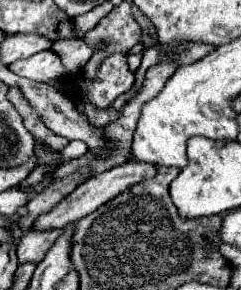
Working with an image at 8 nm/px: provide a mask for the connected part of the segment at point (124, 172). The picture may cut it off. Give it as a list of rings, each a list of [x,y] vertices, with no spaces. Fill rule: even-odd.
[[[125,162],[125,164],[117,166],[117,168],[105,170],[103,174],[93,176],[93,178],[89,178],[87,182],[83,182],[83,184],[79,186],[79,190],[75,190],[73,194],[69,194],[67,200],[59,202],[59,206],[55,206],[55,210],[51,210],[49,214],[39,216],[39,218],[35,220],[35,224],[33,224],[33,228],[35,228],[35,230],[47,230],[47,228],[61,228],[61,226],[67,226],[67,224],[71,224],[71,222],[77,222],[77,220],[81,220],[83,216],[87,216],[89,212],[93,212],[93,208],[105,204],[107,200],[115,198],[119,192],[127,190],[127,186],[133,186],[133,184],[141,182],[143,178],[155,174],[155,172],[157,172],[157,170],[153,168],[153,164],[147,164],[147,162]]]

